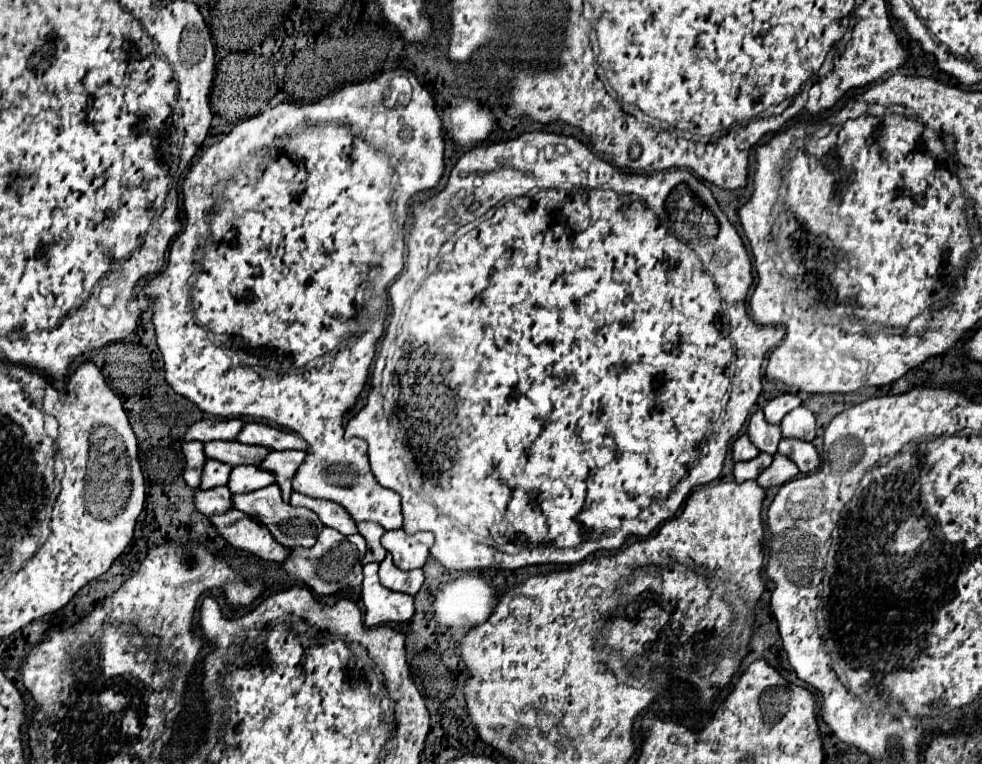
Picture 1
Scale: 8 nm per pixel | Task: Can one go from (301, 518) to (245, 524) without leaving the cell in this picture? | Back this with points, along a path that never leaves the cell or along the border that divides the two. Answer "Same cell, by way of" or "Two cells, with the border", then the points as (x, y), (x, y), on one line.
Two cells, with the border (234, 508), (252, 515), (252, 517), (265, 523), (265, 526), (269, 527), (270, 533), (274, 535), (274, 539), (277, 539), (278, 543), (291, 548)

